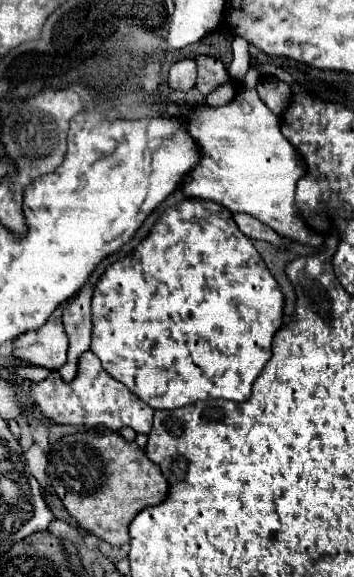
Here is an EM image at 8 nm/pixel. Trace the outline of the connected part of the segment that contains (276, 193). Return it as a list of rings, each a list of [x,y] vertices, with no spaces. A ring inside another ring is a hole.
[[[243,89],[229,105],[201,105],[189,115],[189,133],[201,147],[203,161],[185,179],[183,193],[197,199],[215,201],[229,211],[249,213],[281,237],[321,247],[325,237],[303,223],[295,211],[295,183],[307,173],[301,155],[281,133],[281,119],[273,115],[259,99],[255,89]]]

